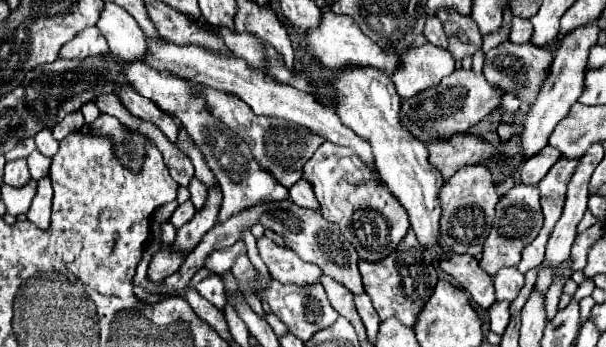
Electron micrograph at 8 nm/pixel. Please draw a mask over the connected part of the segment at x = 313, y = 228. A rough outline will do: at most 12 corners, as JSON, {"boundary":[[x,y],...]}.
{"boundary":[[291,200],[215,224],[169,278],[183,290],[211,250],[261,220],[305,262],[363,294],[357,250],[321,216]]}

